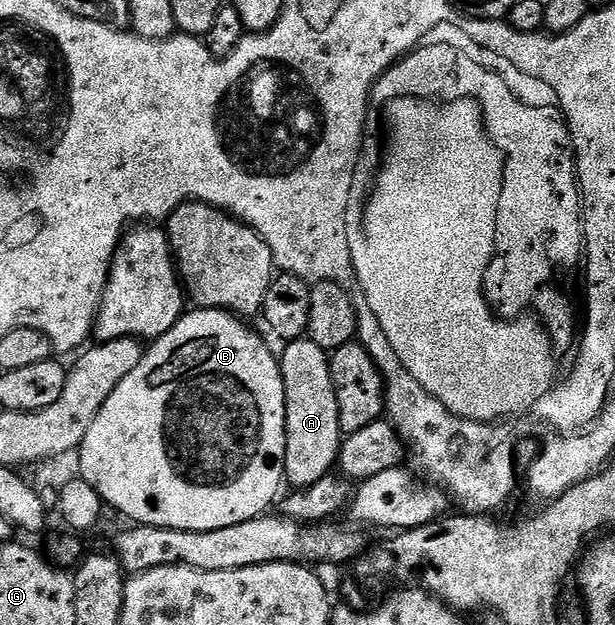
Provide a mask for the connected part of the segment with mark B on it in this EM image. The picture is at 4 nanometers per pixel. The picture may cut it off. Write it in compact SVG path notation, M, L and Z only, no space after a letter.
M192 308L184 312L178 323L165 335L154 338L146 346L141 363L117 383L117 391L105 399L89 435L79 444L77 458L83 480L95 488L104 506L116 509L128 517L135 525L152 525L162 529L181 531L217 531L221 527L233 527L254 517L264 516L267 509L280 496L279 488L285 485L285 451L287 450L287 408L285 407L285 383L281 375L279 357L250 329L236 314L225 309Z

